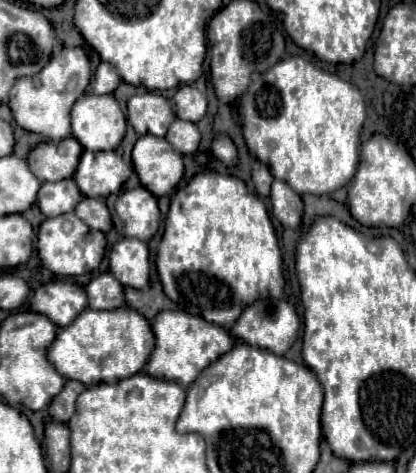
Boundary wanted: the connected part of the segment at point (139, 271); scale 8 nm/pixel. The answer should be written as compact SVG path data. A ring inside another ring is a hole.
M136 238L118 240L110 252L110 272L124 286L144 288L150 279L148 246Z

